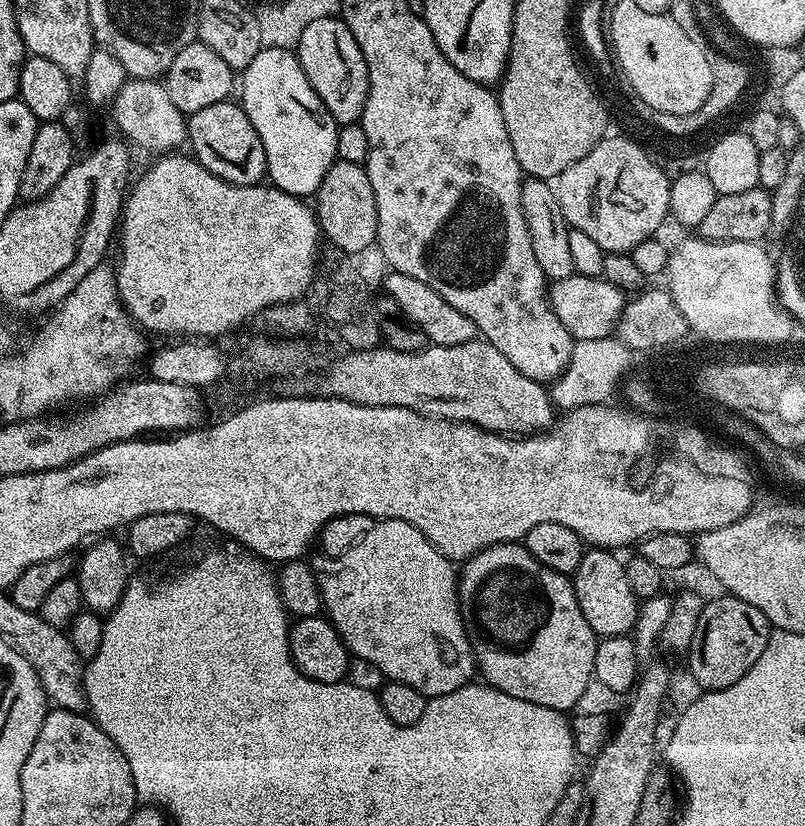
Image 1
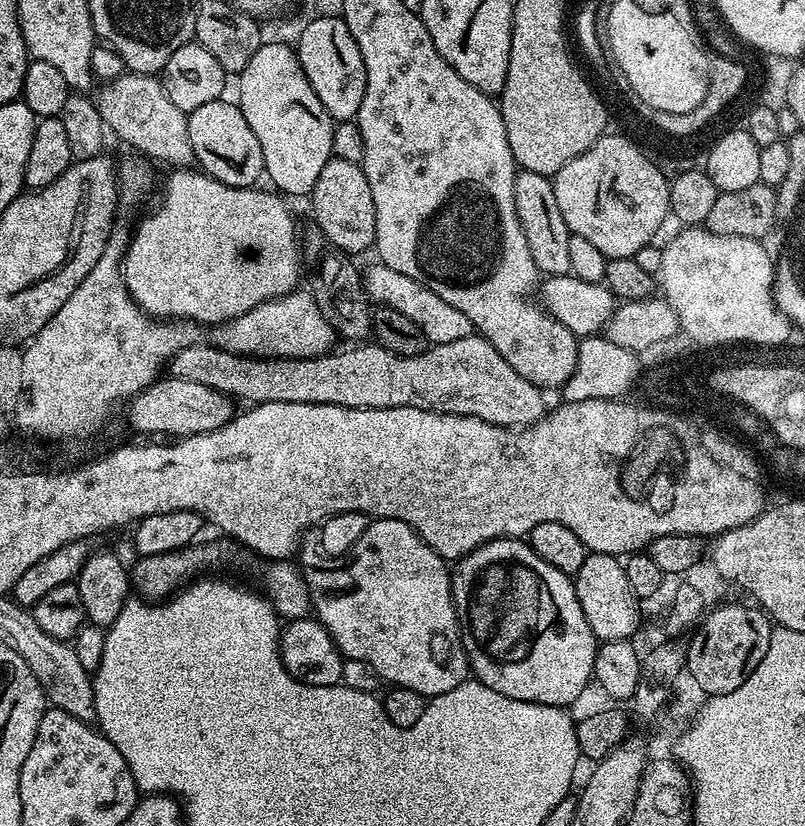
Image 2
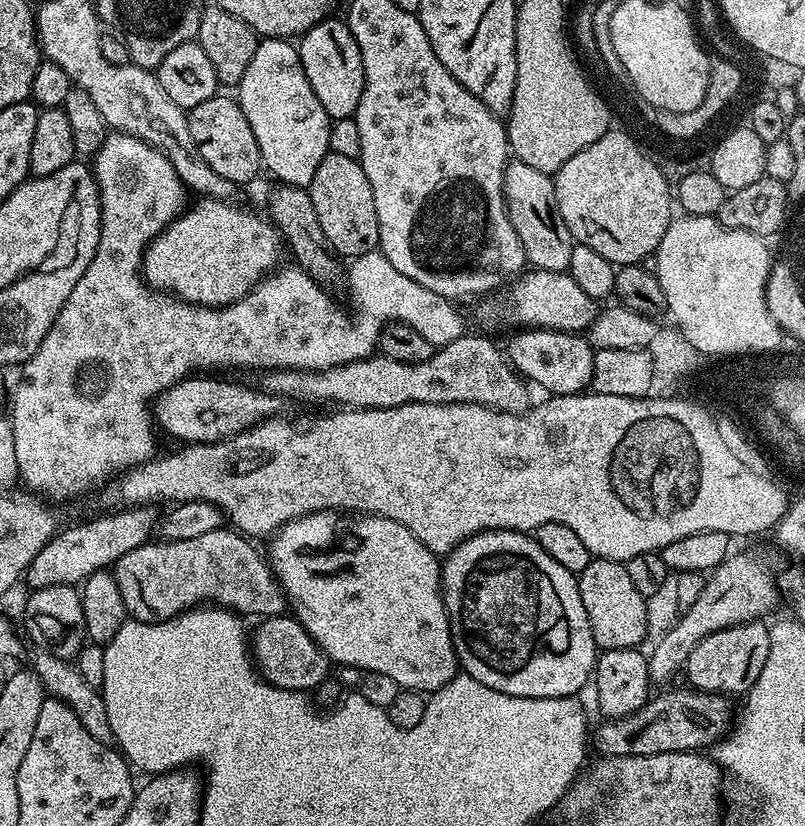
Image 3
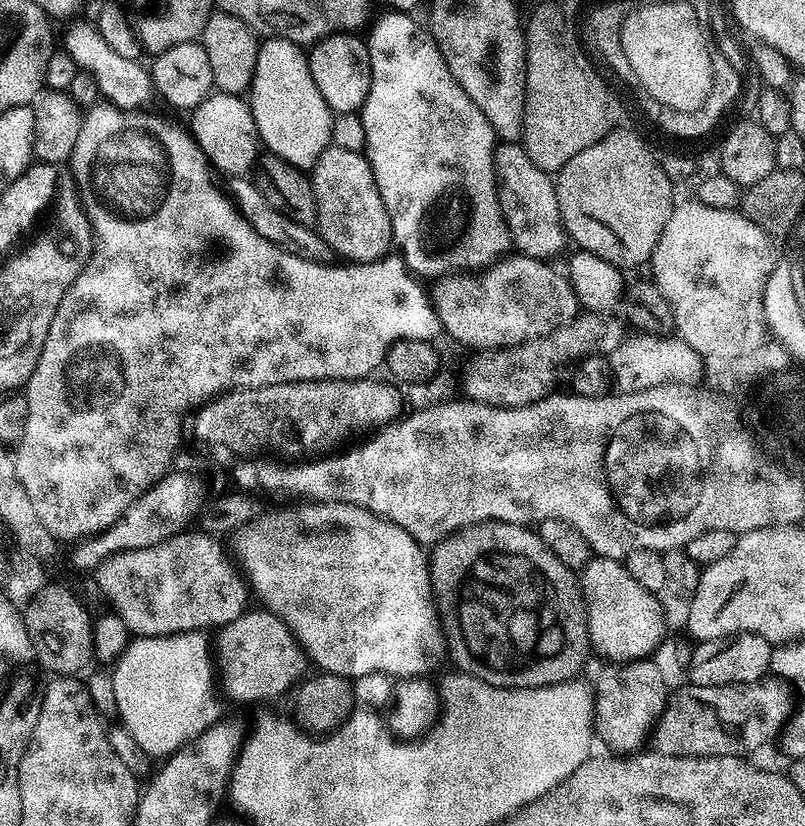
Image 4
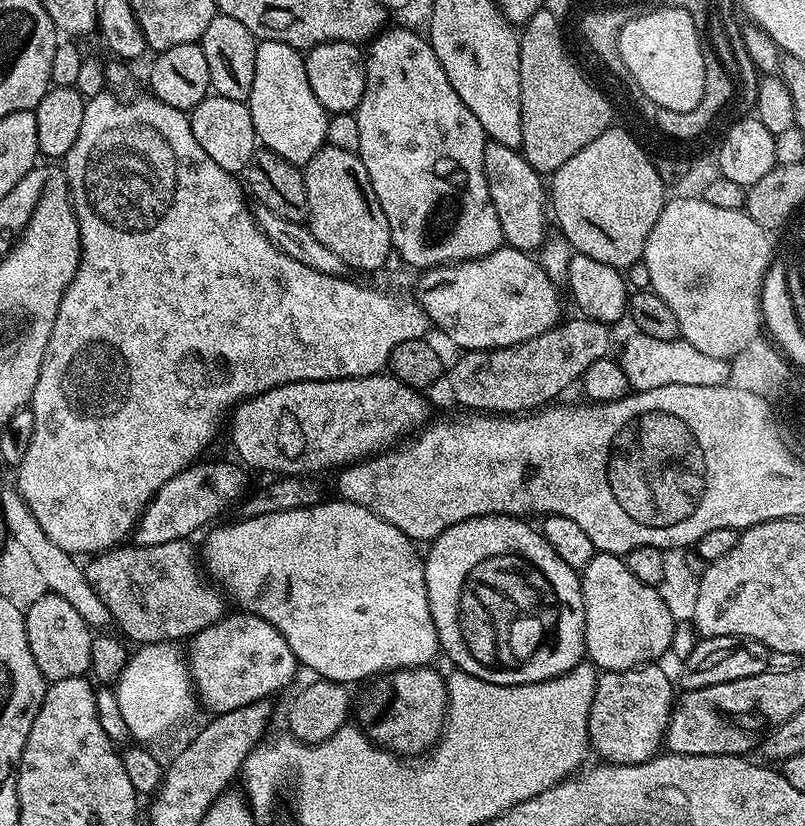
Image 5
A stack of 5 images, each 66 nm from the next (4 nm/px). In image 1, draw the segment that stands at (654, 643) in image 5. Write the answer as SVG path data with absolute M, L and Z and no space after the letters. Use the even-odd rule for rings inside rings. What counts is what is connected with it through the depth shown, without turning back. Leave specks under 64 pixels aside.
M593 547L585 551L582 562L578 562L578 570L571 577L572 588L576 591L578 606L582 610L582 618L590 622L590 630L596 632L597 637L605 636L626 636L635 629L638 601L634 590L630 590L630 582L626 579L625 561L619 560L617 553L612 550L605 550Z

